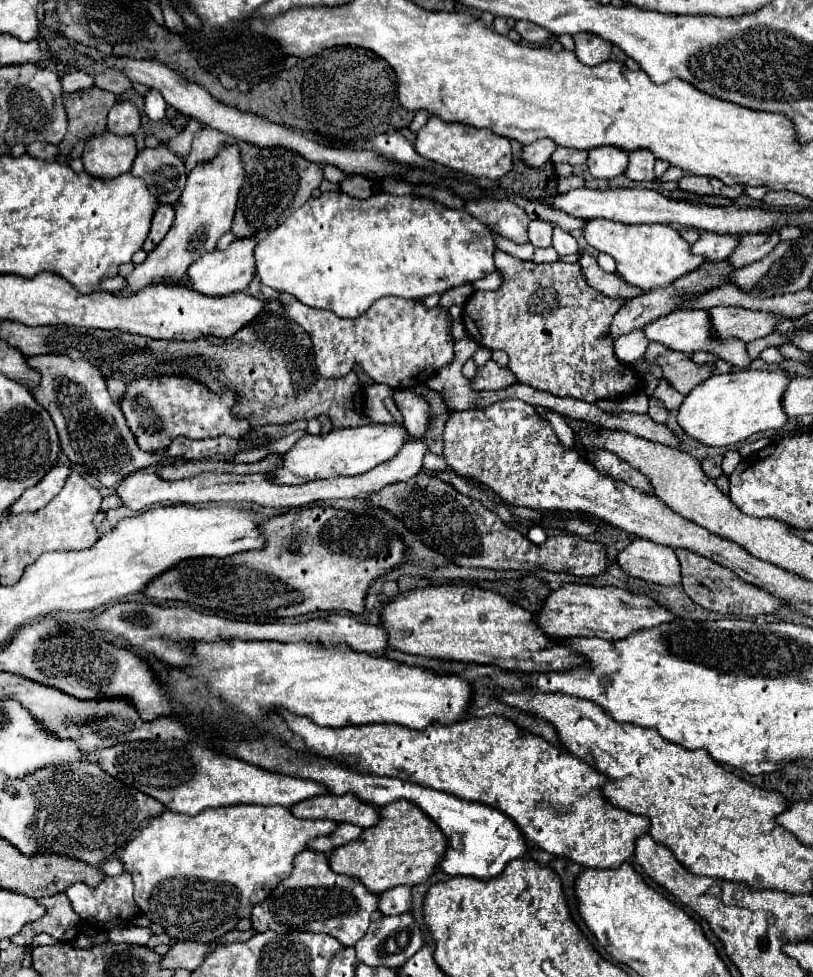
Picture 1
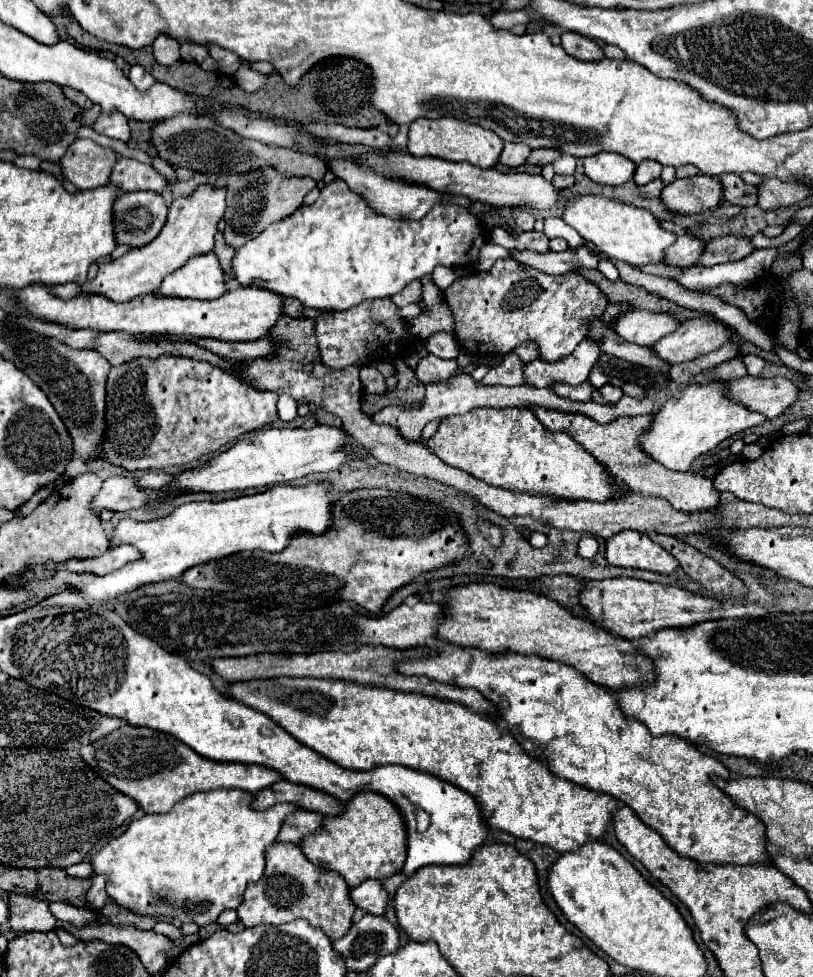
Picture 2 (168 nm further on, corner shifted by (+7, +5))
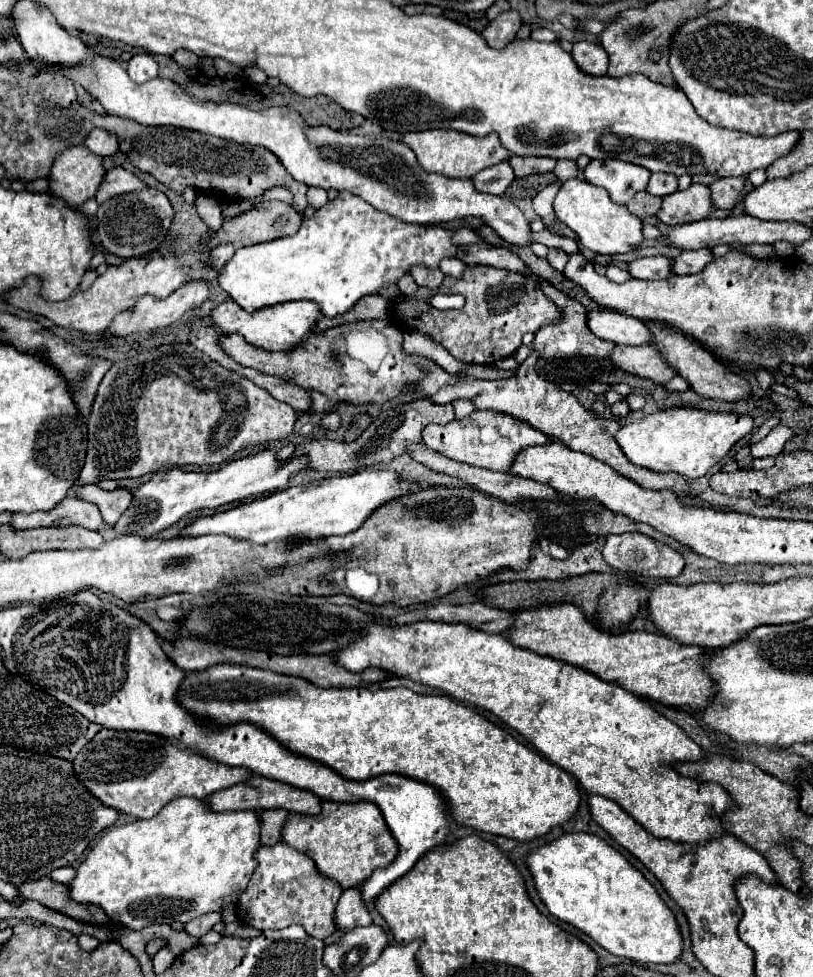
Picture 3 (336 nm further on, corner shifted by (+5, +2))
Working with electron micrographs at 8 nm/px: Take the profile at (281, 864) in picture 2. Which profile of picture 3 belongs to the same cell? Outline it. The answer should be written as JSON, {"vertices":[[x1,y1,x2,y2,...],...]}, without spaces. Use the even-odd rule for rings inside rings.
{"vertices":[[280,841,272,847,260,847,256,859,258,867,236,905,236,909,240,909,240,923,260,931,284,929,298,923,316,939,326,939,338,931,338,925,334,923,334,907,342,895,342,887,338,887,330,877,324,877,310,857]]}

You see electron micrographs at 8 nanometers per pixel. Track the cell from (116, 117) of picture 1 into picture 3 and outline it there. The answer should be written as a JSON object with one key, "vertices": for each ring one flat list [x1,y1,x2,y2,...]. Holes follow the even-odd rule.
{"vertices":[[94,129,90,131,90,135,86,137,84,145,94,153,94,155,100,155,100,157,106,157,106,155,114,155,118,151,118,137,106,129]]}

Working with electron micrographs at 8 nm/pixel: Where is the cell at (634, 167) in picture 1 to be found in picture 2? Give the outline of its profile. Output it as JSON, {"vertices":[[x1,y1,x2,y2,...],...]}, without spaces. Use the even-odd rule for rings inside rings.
{"vertices":[[644,160,644,164,638,164,638,168,636,168,636,176,634,176,634,182,636,184,648,184,648,182,652,182,652,180,658,180,660,178,660,174,662,174,662,164,656,164,656,162,648,162,648,160]]}

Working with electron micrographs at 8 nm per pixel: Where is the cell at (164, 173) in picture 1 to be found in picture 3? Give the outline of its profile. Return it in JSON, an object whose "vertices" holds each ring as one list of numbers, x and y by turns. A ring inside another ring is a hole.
{"vertices":[[118,165,118,167,112,167,110,171,106,171,106,177,104,177,104,181,96,193,96,201,104,203,116,195,142,191,142,189,146,189,146,183,136,173]]}

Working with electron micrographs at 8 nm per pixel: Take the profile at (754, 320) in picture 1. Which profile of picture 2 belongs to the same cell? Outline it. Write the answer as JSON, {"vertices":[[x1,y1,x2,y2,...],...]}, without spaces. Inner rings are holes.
{"vertices":[[694,318,680,324,676,332,660,338,652,350,660,360,672,366,720,348,724,342,728,342,728,336,730,332,722,322,712,318]]}

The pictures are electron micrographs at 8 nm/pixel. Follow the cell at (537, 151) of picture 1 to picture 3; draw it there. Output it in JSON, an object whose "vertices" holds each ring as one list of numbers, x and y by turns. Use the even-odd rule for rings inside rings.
{"vertices":[[504,159,504,163,496,163,494,167,480,171,472,181,476,181,474,185,478,191,502,195,506,187,512,183,512,179,514,179,514,169,510,167,510,161]]}

